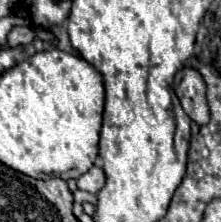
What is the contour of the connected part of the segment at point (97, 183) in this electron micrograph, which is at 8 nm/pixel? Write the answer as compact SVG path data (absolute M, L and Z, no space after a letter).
M94 165L90 171L86 171L84 175L78 177L78 189L88 191L88 193L98 193L104 187L104 181L106 181L106 177L104 177L102 167Z

